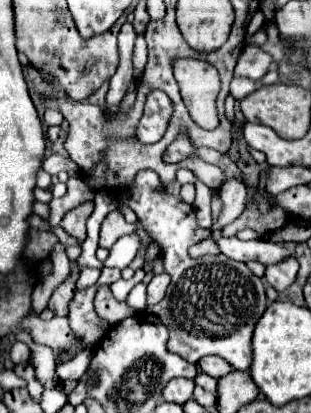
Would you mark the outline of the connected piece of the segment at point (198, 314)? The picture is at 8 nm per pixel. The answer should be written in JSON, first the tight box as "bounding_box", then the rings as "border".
{"bounding_box":[125,170,267,370],"border":[[[143,170],[137,174],[133,190],[127,192],[125,202],[133,208],[143,228],[157,242],[163,268],[171,274],[167,296],[159,304],[149,306],[149,312],[159,316],[169,328],[167,350],[193,364],[197,364],[201,356],[215,354],[227,360],[235,370],[249,370],[253,358],[251,334],[267,308],[263,280],[257,278],[243,262],[231,260],[223,254],[201,256],[197,260],[189,258],[187,248],[211,236],[211,232],[197,226],[193,206],[161,190],[157,172]]]}

